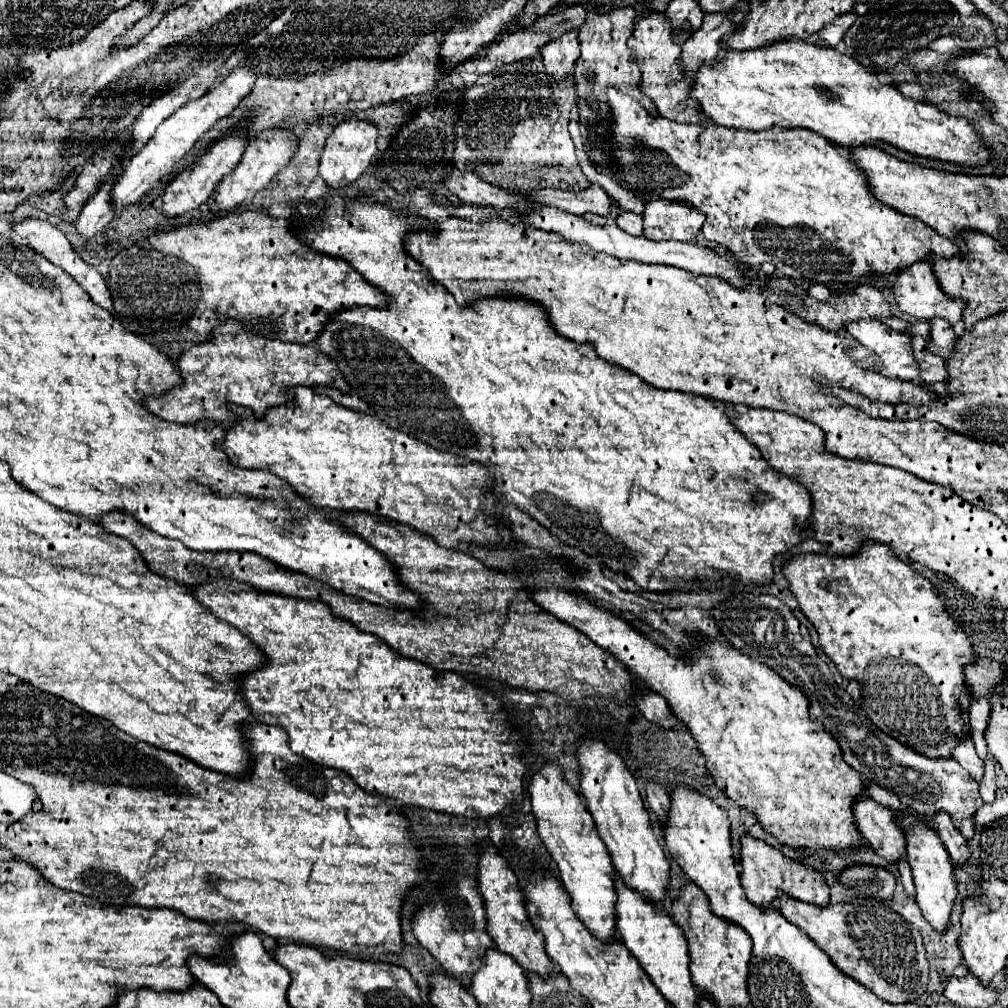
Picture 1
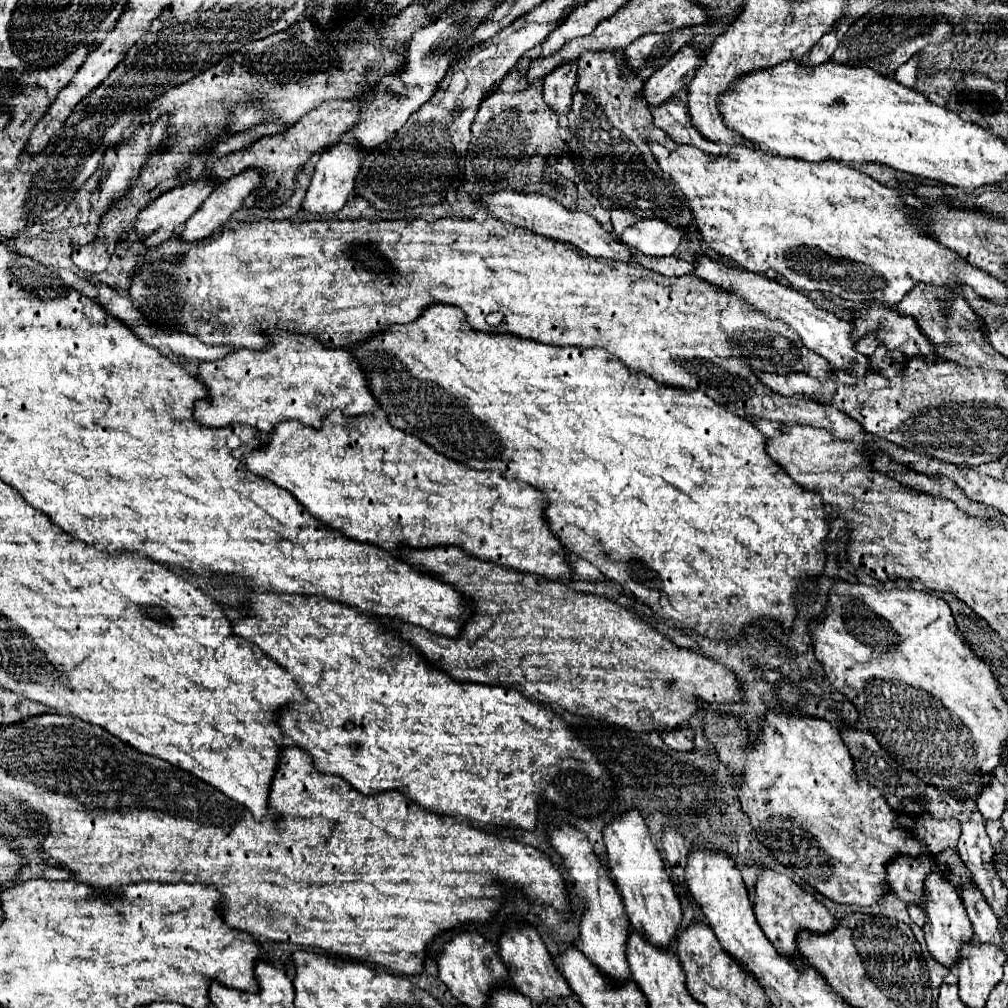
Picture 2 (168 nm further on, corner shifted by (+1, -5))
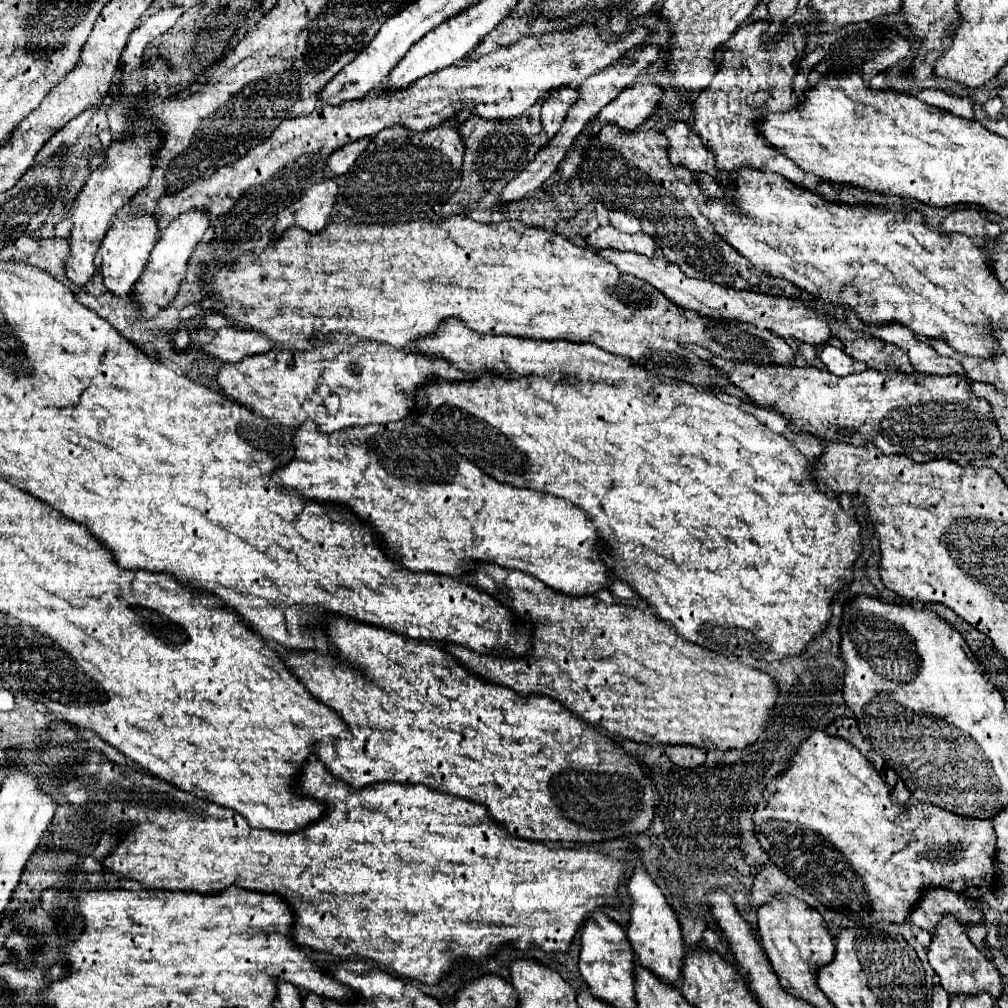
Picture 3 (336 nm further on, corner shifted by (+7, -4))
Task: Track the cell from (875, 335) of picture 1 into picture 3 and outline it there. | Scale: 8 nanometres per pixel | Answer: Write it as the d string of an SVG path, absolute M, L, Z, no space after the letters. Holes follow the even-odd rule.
M818 345L818 349L820 349L820 359L826 365L826 369L838 377L844 377L850 373L860 373L866 369L866 365L862 361L852 359L850 355L846 355L844 351L840 351L836 347L830 347L830 345L820 347Z

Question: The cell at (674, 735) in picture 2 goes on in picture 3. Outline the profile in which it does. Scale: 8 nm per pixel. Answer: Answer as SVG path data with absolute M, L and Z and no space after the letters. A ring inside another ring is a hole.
M676 745L676 747L666 747L666 755L670 757L670 761L682 769L696 769L700 765L704 765L706 761L706 751L696 749L696 747L688 747L688 745Z

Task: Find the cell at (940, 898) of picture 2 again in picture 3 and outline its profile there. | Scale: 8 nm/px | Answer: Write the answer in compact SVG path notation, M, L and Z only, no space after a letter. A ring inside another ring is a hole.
M946 915L940 925L934 931L932 945L928 949L928 961L936 975L940 977L940 985L950 993L950 995L974 995L978 991L988 991L994 999L1000 998L1004 991L1004 981L993 961L986 959L968 939L964 927L956 923L954 917Z

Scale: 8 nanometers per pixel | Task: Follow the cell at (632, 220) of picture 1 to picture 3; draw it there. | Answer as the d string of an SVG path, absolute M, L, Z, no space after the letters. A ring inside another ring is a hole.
M612 211L612 213L610 213L610 221L612 221L612 225L614 225L616 229L622 229L622 231L626 231L626 233L636 233L636 231L642 229L640 219L638 219L636 215L632 215L632 213Z

